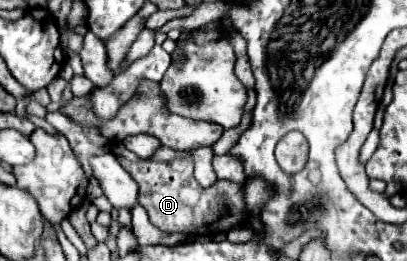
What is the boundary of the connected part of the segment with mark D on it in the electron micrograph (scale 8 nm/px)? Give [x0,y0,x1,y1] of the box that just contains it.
[117,157,246,233]

